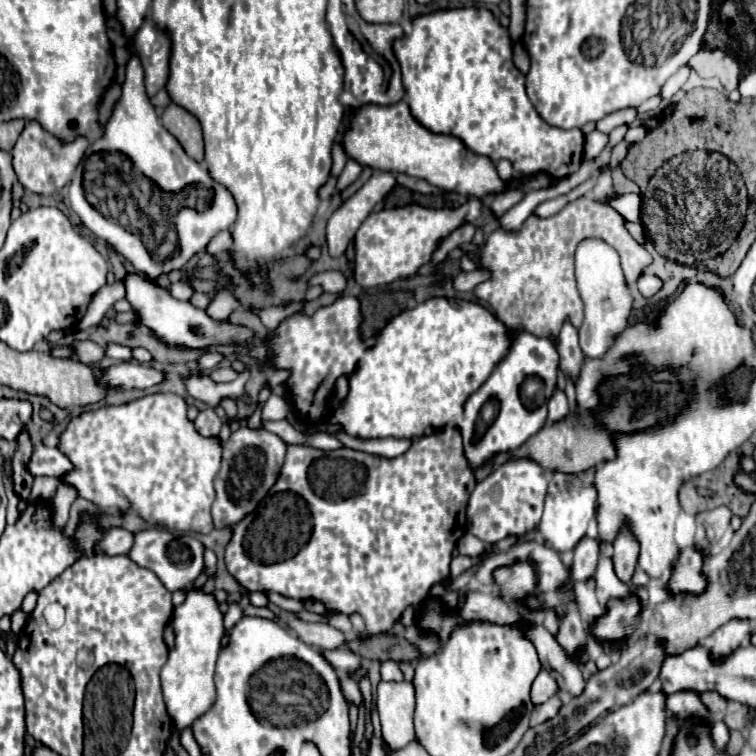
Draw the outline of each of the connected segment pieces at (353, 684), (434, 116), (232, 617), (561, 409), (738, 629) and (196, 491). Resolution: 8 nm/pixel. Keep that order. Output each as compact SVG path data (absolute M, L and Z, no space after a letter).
M342 677L342 687L344 687L344 697L354 703L360 703L362 701L362 695L360 695L360 687L358 687L358 681L356 679L348 679L348 677Z
M456 7L418 15L412 21L412 31L400 39L394 39L392 47L402 67L402 83L408 95L410 111L432 133L454 135L468 149L490 157L494 163L508 159L518 175L542 171L554 179L562 179L578 171L582 163L584 133L580 129L560 129L548 125L538 115L526 95L526 77L514 67L510 33L500 25L490 9Z
M230 603L226 615L224 615L224 625L226 625L226 633L230 633L230 629L240 621L242 617L242 609L238 603Z
M554 389L550 401L548 401L548 421L558 421L568 413L568 397L564 391Z
M742 619L728 621L724 627L720 627L714 633L712 645L710 645L710 657L714 661L728 659L742 645L748 629L750 629L750 623L748 621L742 621Z
M156 393L156 395L146 395L140 399L134 399L130 403L122 403L122 405L104 405L98 407L94 411L84 411L76 417L70 419L68 427L62 431L60 435L60 445L58 445L60 453L66 455L72 463L72 469L64 473L62 481L68 483L70 487L74 487L78 491L80 497L92 501L94 505L102 507L102 509L122 509L122 511L134 511L140 517L144 517L150 523L162 525L170 531L196 531L196 533L210 533L214 529L212 517L210 517L210 507L214 503L214 477L220 471L222 465L222 441L220 437L204 437L196 431L194 423L188 419L188 403L184 397L176 395L176 393Z

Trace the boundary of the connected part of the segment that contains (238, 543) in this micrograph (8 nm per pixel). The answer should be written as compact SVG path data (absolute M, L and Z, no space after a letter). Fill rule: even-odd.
M446 427L442 431L422 435L406 453L392 459L348 447L320 451L290 445L280 477L271 488L266 503L232 527L232 539L226 547L226 567L248 591L274 591L300 601L314 599L324 603L326 609L344 615L358 611L364 617L368 635L392 631L408 605L418 605L436 583L450 577L448 565L452 549L466 531L466 503L474 487L476 477L464 455L460 427ZM244 535L258 539L256 543L264 553L274 547L282 549L284 561L288 559L288 563L274 563L268 567L252 563L252 555L248 555L248 547L244 547Z

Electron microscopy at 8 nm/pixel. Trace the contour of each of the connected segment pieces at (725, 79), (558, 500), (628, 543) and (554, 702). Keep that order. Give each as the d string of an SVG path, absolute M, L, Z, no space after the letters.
M704 49L696 53L688 65L700 77L718 77L728 91L738 87L742 61L724 49Z
M554 471L552 479L550 479L550 485L548 485L544 515L542 515L542 521L540 521L542 539L548 541L552 545L552 549L556 549L560 553L576 547L576 543L586 535L588 523L594 519L596 497L598 497L598 493L596 493L594 483L584 485L580 475Z
M624 523L614 539L614 567L616 567L616 575L628 583L632 573L634 573L634 567L638 563L638 555L640 555L640 543L636 541L632 529Z
M554 695L546 703L538 705L536 707L536 715L532 715L532 725L538 725L538 723L544 723L544 721L552 719L552 715L556 715L556 711L560 709L560 705L562 705L562 701L560 701L558 695Z

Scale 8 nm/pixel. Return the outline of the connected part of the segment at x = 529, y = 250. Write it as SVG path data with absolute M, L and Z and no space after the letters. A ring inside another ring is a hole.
M580 197L552 217L542 219L530 215L516 233L498 229L486 239L480 251L480 265L492 271L492 279L480 283L474 295L486 301L504 325L512 329L522 327L538 337L548 337L550 333L558 335L566 315L576 327L580 327L584 303L580 303L574 279L574 249L580 239L600 237L616 247L628 283L634 283L652 262L651 255L630 237L622 223L624 217L614 209L592 201L590 197Z

